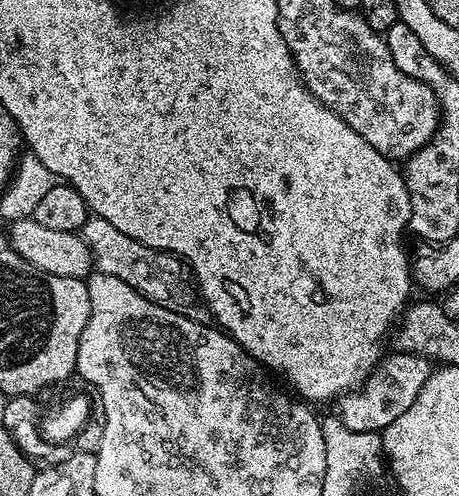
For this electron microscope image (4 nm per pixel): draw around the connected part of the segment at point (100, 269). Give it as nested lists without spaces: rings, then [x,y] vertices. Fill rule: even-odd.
[[[90,215],[79,232],[91,251],[96,272],[123,279],[127,287],[139,291],[139,295],[147,299],[172,302],[172,297],[181,289],[181,280],[187,277],[186,266],[180,257],[167,253],[164,249],[147,247],[147,243],[131,239],[131,235],[123,235],[123,231],[118,231],[114,225],[107,223],[107,219]]]

